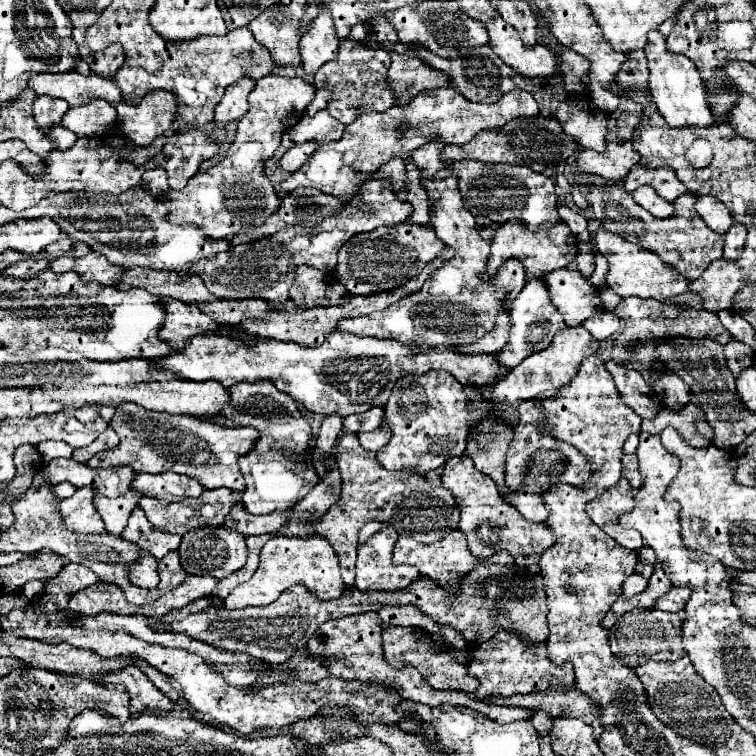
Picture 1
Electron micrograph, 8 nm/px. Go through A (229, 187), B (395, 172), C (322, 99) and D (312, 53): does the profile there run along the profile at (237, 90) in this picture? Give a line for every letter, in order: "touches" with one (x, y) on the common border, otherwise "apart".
A: touches (247, 100)
B: apart
C: apart
D: apart

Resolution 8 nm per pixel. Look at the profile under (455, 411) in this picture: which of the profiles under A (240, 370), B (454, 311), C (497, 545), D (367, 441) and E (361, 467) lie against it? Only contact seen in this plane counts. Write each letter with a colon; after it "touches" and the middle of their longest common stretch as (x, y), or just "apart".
A: touches (423, 373)
B: apart
C: touches (450, 458)
D: touches (391, 434)
E: touches (396, 471)

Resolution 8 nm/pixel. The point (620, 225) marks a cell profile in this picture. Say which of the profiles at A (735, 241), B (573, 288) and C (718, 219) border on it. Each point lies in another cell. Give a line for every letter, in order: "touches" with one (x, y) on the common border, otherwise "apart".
A: touches (723, 245)
B: apart
C: touches (703, 219)

